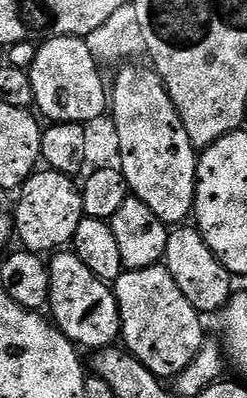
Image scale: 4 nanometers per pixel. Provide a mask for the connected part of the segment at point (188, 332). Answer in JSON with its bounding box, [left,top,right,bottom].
[112,263,204,379]

